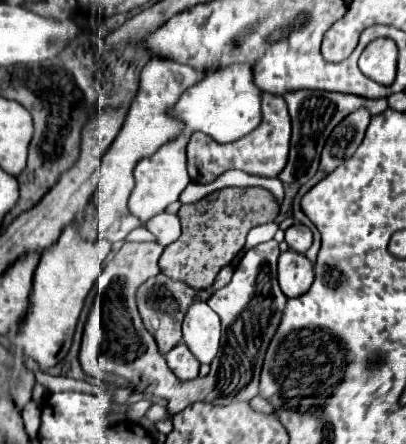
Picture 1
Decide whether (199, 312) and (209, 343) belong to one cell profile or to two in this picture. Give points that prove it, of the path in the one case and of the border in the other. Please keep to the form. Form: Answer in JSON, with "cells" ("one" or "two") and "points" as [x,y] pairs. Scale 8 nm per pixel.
{"cells":"one","points":[[198,329]]}

